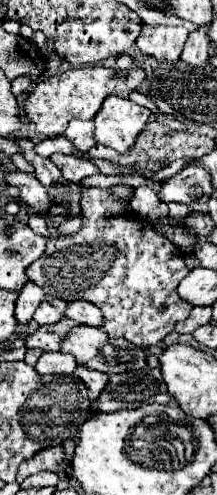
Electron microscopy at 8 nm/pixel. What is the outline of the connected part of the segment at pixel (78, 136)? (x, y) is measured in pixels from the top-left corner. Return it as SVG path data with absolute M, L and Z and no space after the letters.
M71 120L69 128L65 130L65 136L81 152L87 152L91 146L95 146L95 140L93 140L93 120Z

